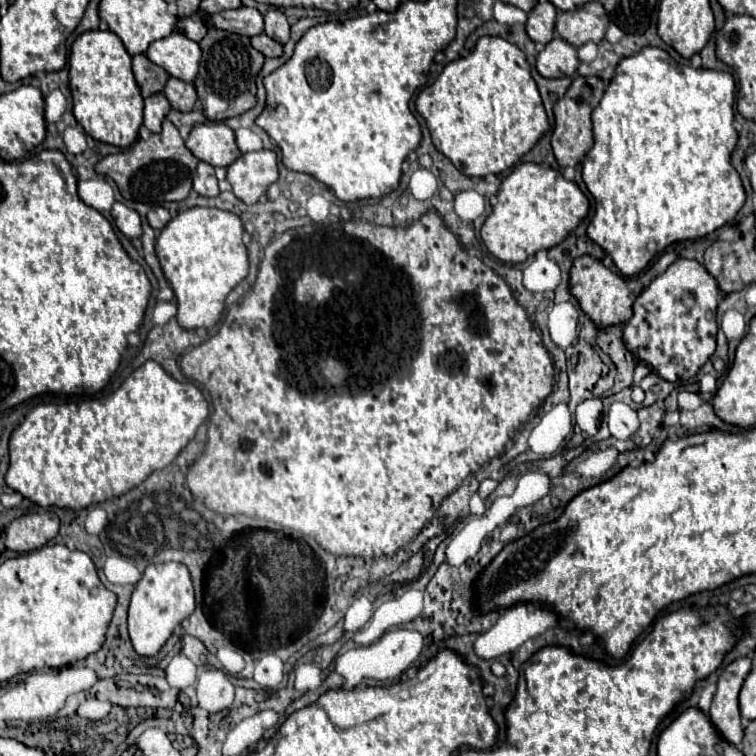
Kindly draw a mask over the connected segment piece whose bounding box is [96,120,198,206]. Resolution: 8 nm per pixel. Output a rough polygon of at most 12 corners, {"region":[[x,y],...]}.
{"region":[[178,128],[96,164],[126,200],[160,206],[192,190]]}

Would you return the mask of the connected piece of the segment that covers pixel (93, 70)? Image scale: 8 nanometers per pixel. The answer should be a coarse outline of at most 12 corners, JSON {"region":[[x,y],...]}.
{"region":[[114,32],[70,50],[72,112],[94,140],[138,138],[144,98]]}

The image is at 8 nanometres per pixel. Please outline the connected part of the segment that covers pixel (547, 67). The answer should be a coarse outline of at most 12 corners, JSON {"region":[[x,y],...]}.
{"region":[[554,38],[536,58],[544,78],[574,76],[576,48]]}

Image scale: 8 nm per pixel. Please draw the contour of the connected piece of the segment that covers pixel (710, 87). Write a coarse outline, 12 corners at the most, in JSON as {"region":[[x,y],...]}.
{"region":[[662,48],[592,112],[588,236],[624,276],[734,220],[736,82]]}

